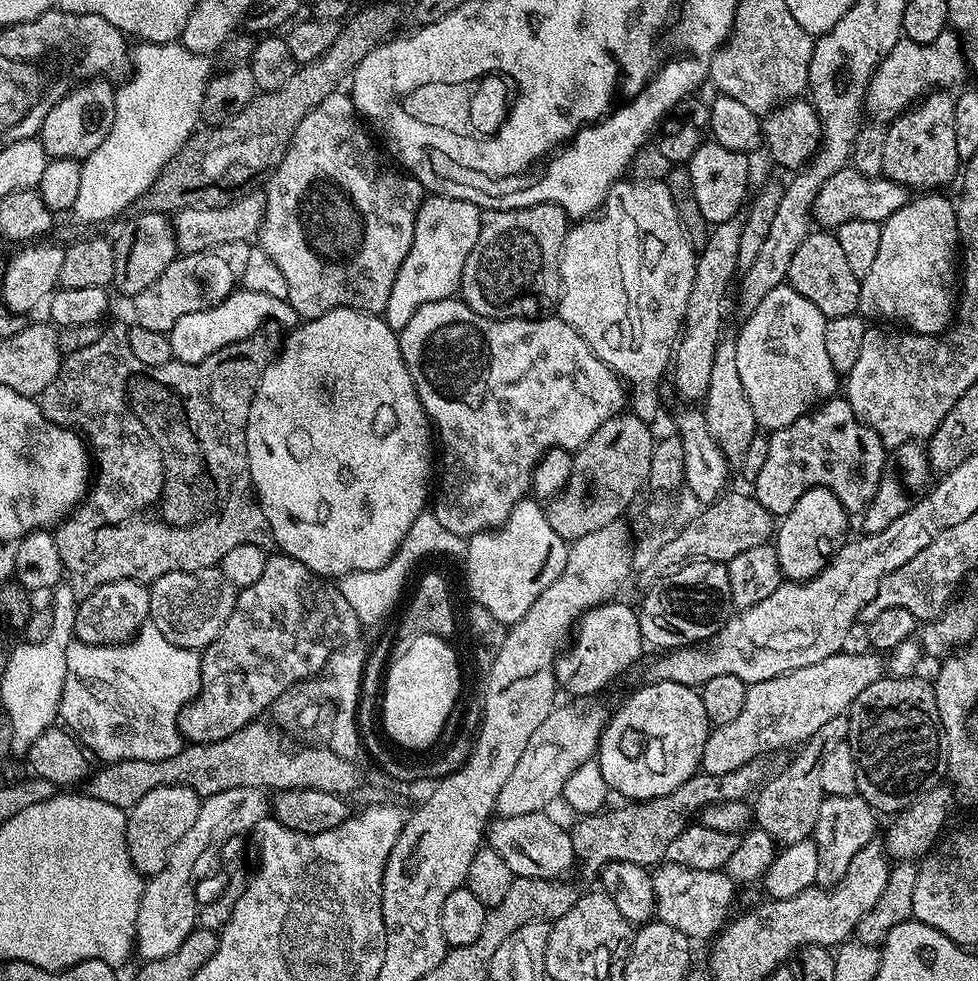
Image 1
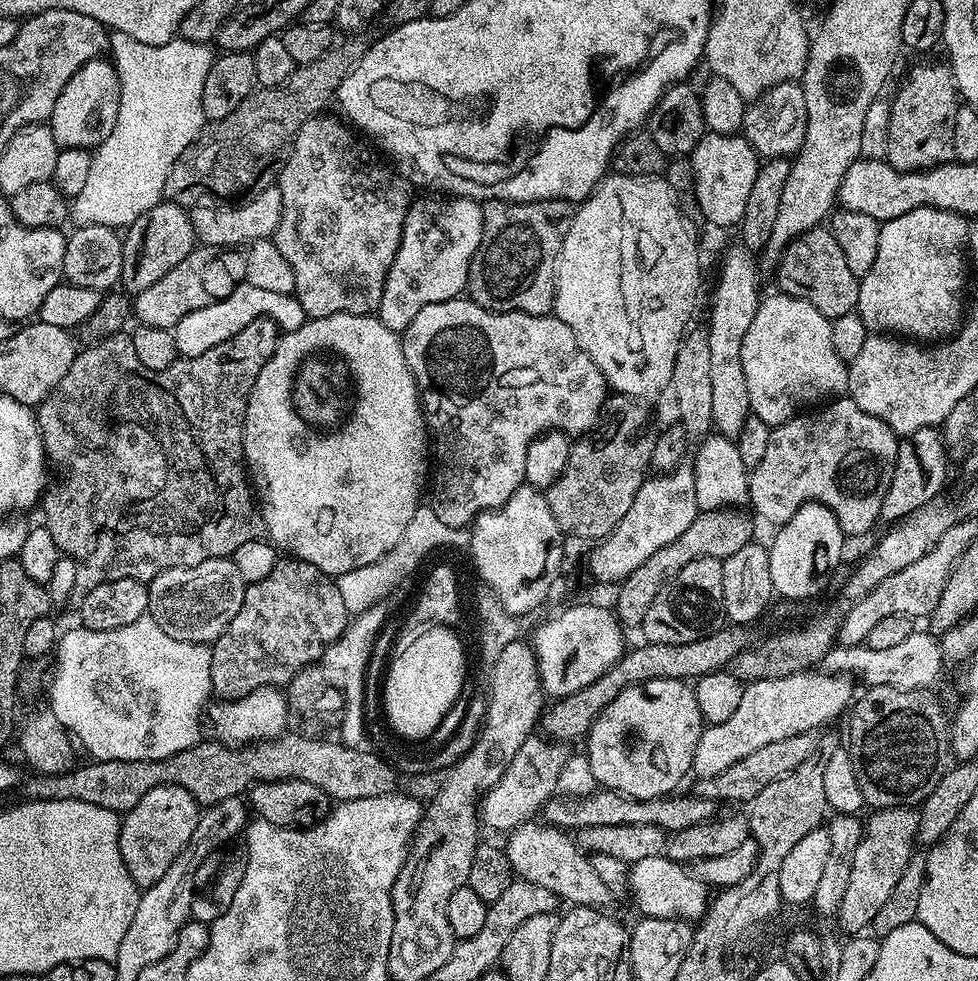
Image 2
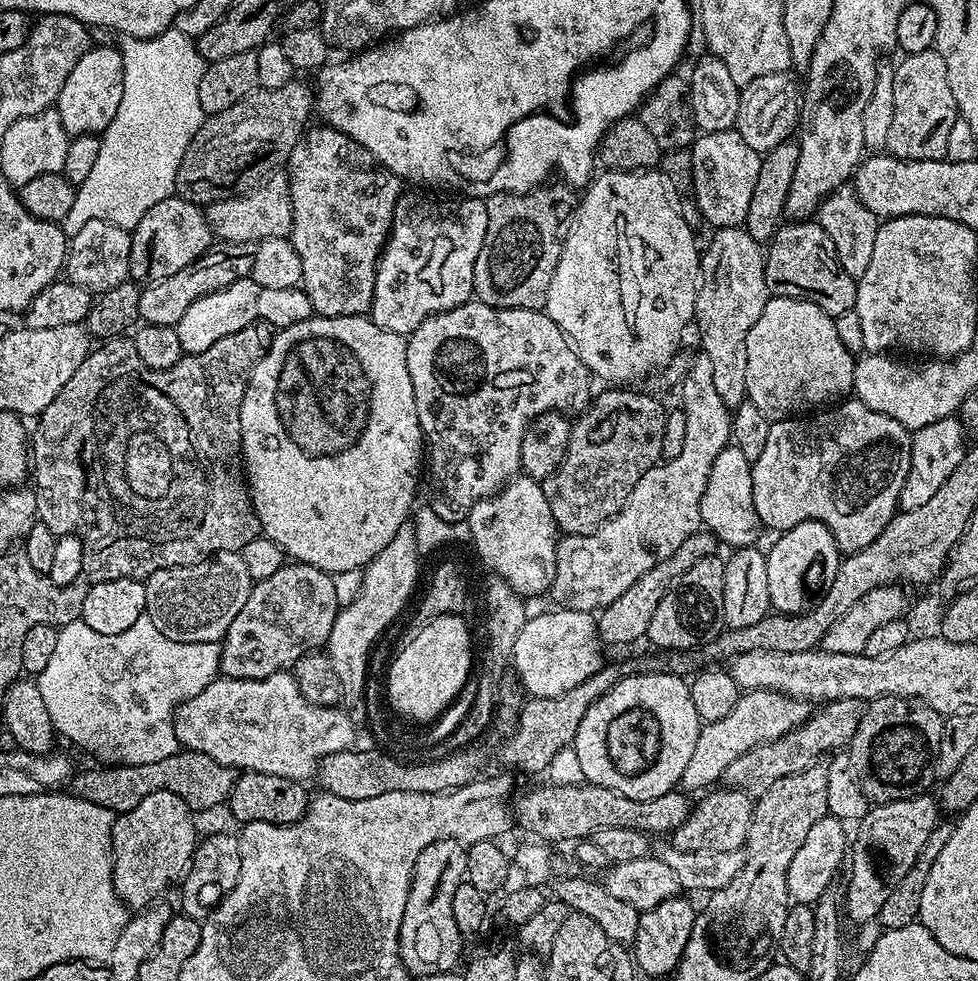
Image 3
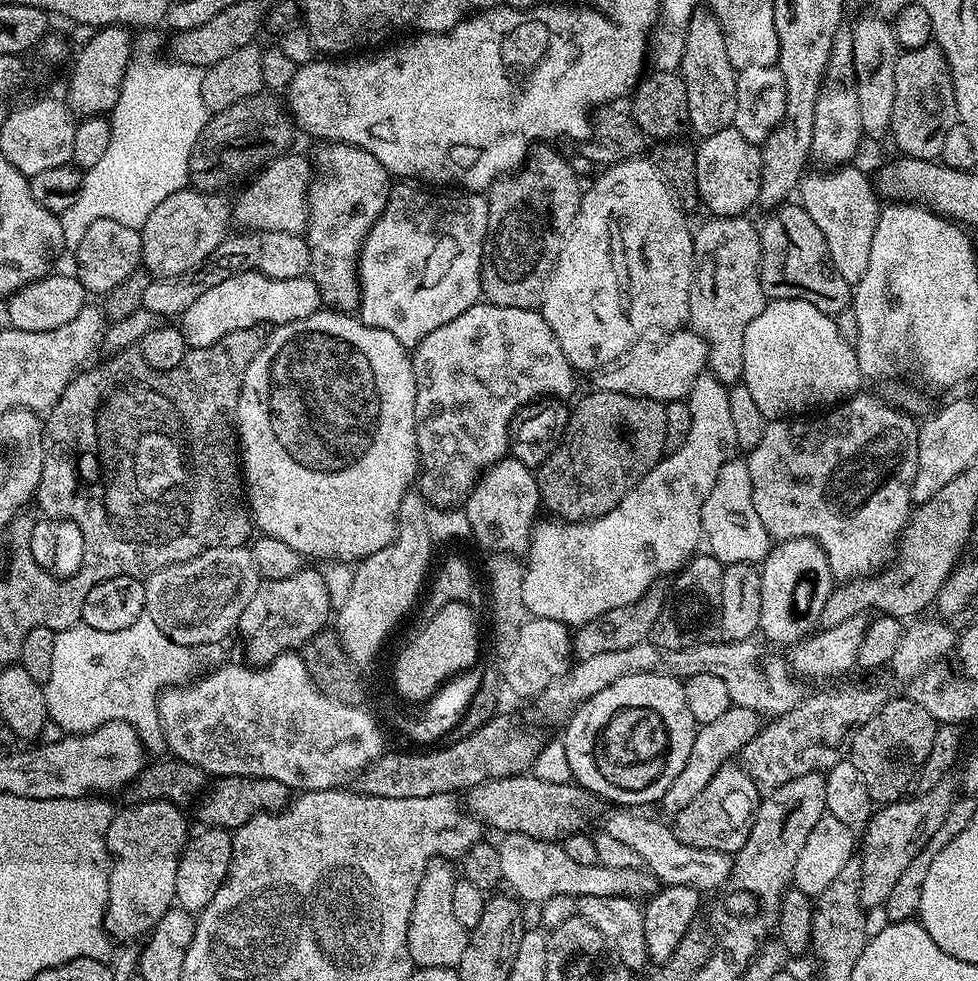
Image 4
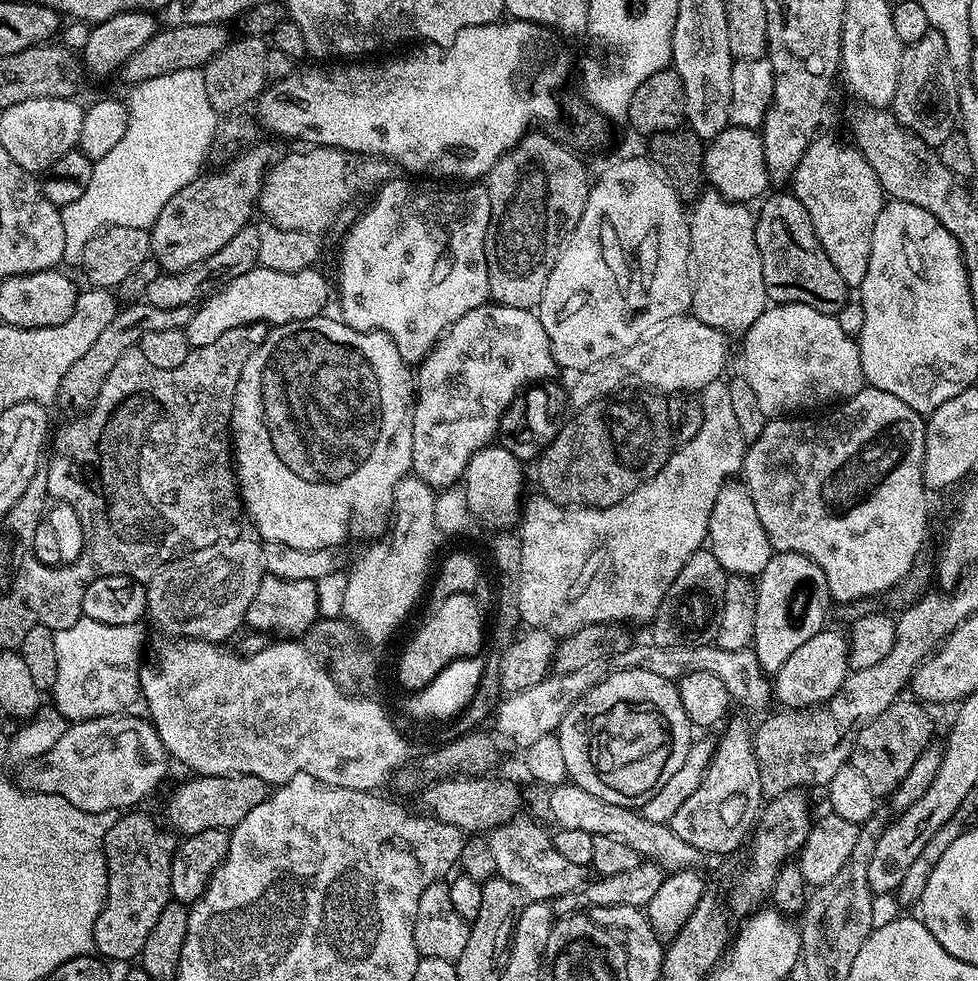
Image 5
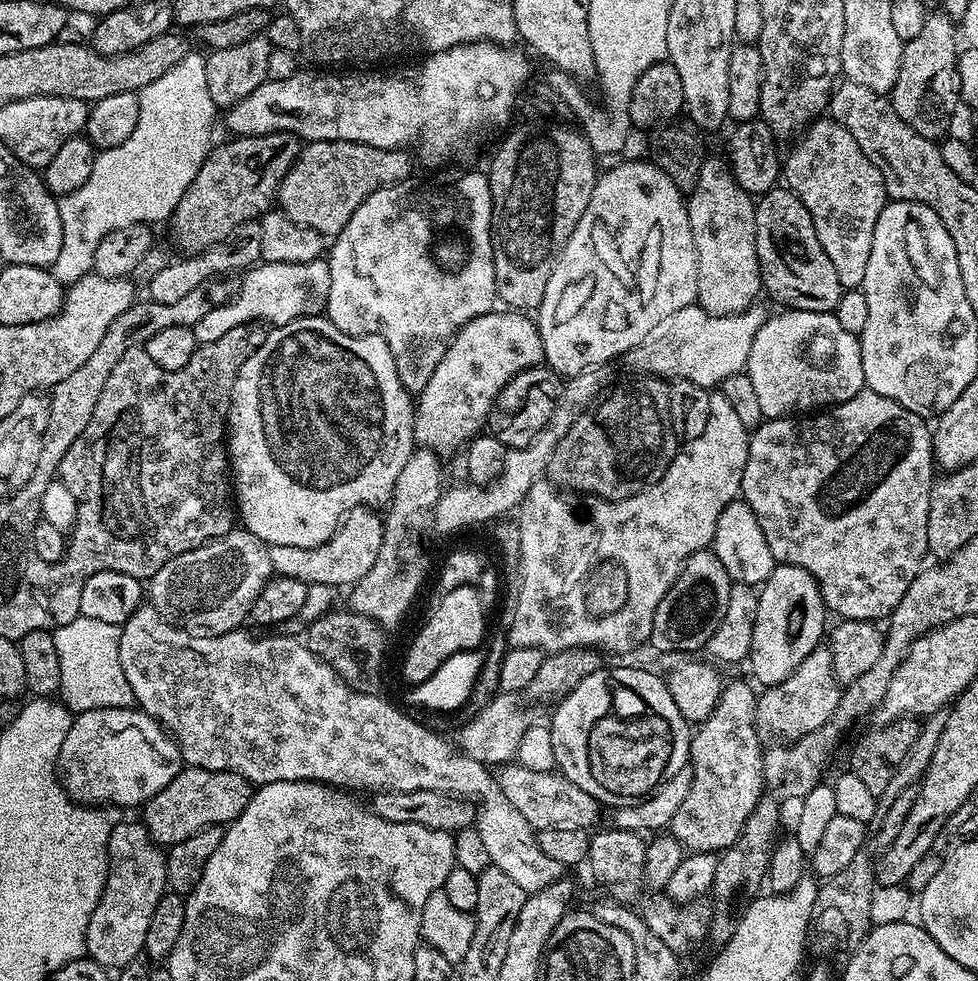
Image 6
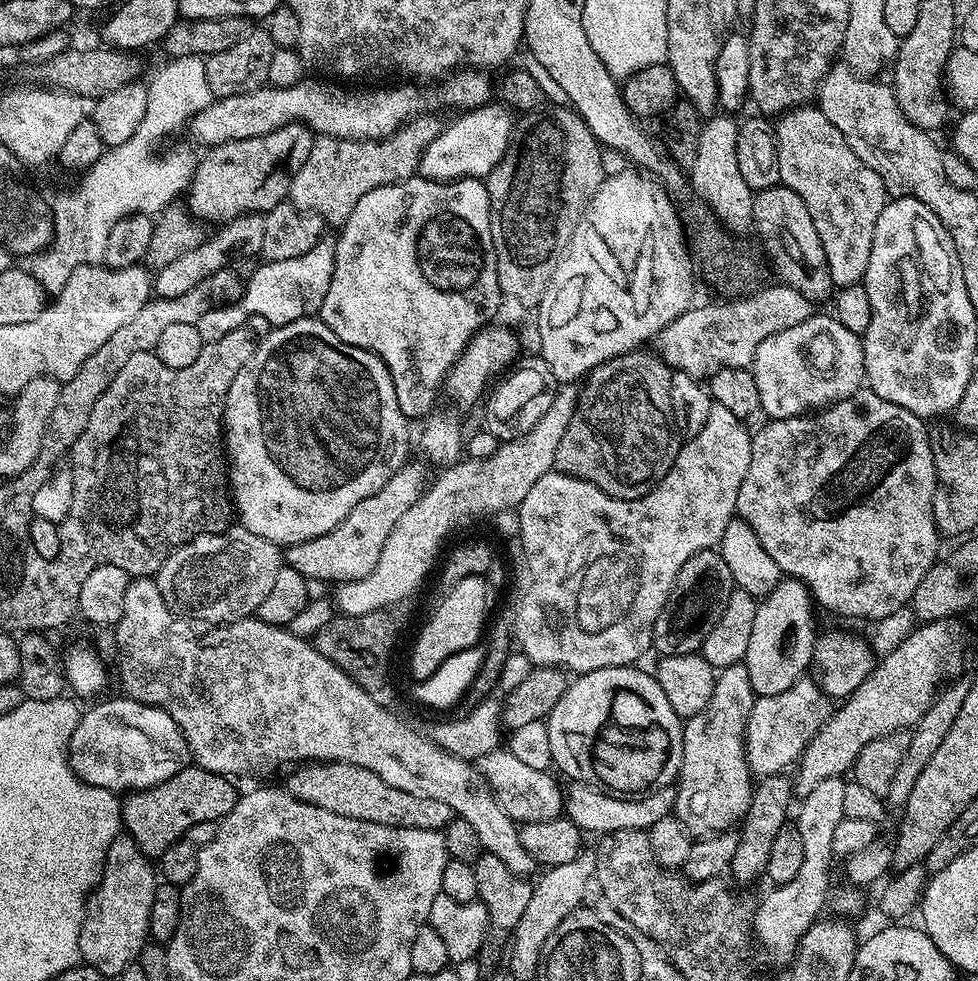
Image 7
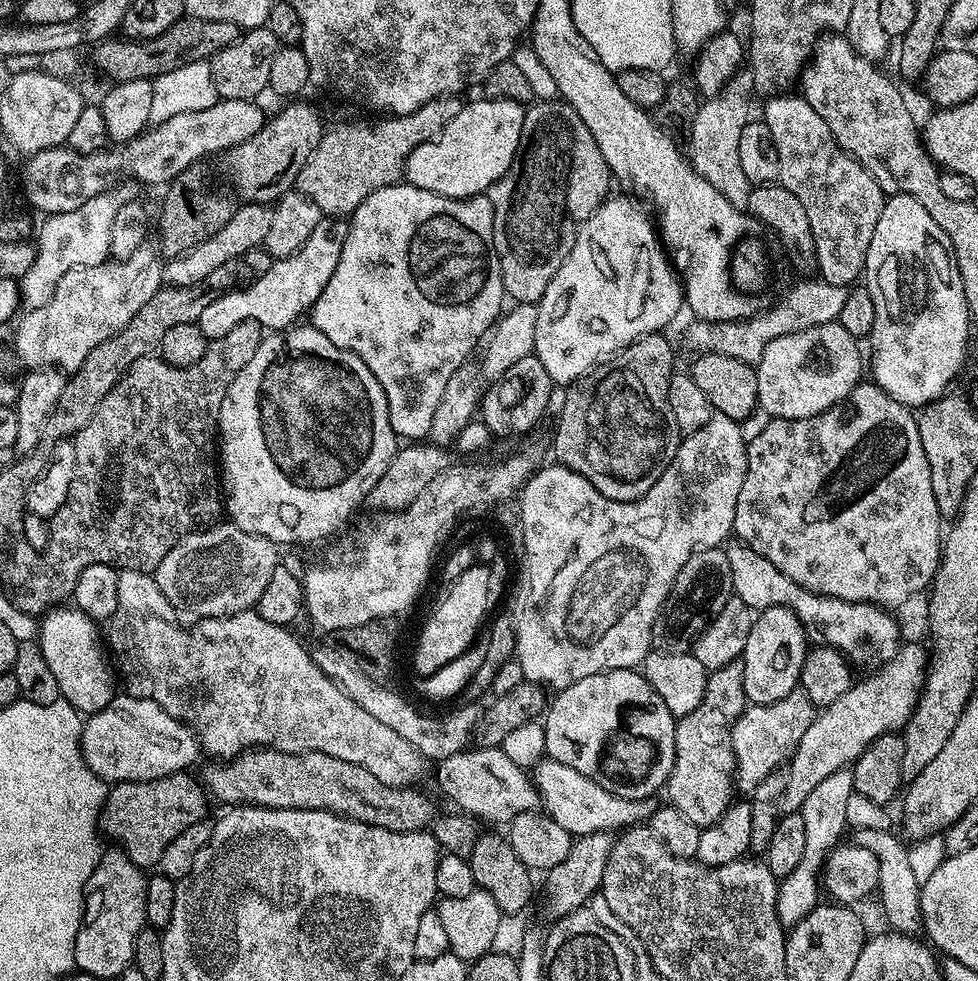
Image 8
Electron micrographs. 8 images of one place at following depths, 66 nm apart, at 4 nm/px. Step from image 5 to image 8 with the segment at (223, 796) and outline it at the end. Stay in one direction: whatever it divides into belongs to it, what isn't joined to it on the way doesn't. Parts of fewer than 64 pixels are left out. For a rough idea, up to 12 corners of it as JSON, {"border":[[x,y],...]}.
{"border":[[187,771],[108,789],[103,819],[139,868],[209,815]]}

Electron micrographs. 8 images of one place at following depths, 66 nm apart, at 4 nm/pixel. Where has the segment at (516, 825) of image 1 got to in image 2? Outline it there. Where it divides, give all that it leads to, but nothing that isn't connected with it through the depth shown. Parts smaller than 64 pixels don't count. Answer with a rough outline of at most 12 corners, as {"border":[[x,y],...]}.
{"border":[[513,828],[519,879],[565,905],[607,909],[612,892],[567,831]]}

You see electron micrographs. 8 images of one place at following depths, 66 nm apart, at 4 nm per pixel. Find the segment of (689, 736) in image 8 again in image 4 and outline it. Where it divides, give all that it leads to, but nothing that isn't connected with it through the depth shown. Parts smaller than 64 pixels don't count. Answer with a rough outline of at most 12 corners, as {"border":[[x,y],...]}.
{"border":[[722,765],[672,833],[698,850],[738,853],[762,794]]}

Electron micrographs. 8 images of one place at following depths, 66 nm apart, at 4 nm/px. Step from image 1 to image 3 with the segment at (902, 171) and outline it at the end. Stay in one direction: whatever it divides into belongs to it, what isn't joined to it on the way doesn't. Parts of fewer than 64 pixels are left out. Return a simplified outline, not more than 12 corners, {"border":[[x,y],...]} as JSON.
{"border":[[935,47],[893,67],[887,151],[943,160],[958,118]]}

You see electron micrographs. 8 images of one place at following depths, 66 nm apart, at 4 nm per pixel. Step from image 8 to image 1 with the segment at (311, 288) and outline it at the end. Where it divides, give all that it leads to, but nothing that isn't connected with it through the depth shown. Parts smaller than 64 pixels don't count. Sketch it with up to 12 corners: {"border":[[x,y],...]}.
{"border":[[241,287],[210,310],[178,318],[175,359],[197,364],[269,322],[301,318],[287,299]]}

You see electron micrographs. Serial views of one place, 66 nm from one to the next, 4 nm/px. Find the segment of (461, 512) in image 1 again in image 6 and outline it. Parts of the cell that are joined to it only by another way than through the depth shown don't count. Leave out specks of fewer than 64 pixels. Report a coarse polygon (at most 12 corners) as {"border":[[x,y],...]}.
{"border":[[520,310],[466,322],[414,404],[437,454],[485,431],[502,389],[544,364]]}

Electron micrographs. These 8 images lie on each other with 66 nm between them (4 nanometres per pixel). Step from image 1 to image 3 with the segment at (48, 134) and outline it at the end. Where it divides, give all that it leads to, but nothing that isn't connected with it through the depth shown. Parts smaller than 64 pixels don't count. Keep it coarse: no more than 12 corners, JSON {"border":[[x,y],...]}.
{"border":[[93,46],[54,105],[69,137],[104,133],[122,103],[119,47]]}

